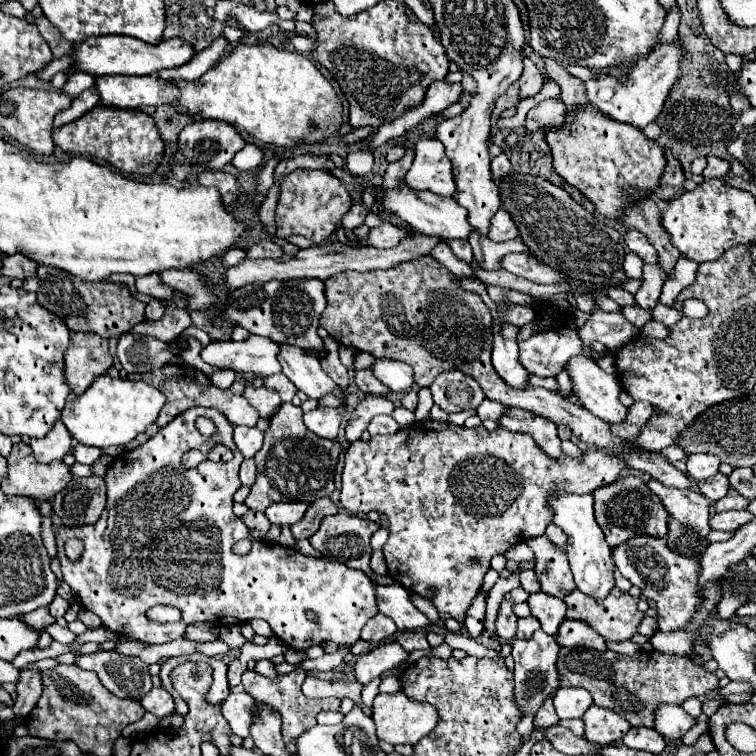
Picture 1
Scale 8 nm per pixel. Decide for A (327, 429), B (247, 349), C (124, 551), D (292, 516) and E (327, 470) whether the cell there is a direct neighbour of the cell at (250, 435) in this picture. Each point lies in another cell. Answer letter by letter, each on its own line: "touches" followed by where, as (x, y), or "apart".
A: apart
B: apart
C: touches (236, 445)
D: apart
E: touches (261, 446)

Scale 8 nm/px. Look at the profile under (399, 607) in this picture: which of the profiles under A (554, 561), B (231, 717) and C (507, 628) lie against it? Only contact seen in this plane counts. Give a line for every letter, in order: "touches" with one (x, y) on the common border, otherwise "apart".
A: apart
B: apart
C: apart

